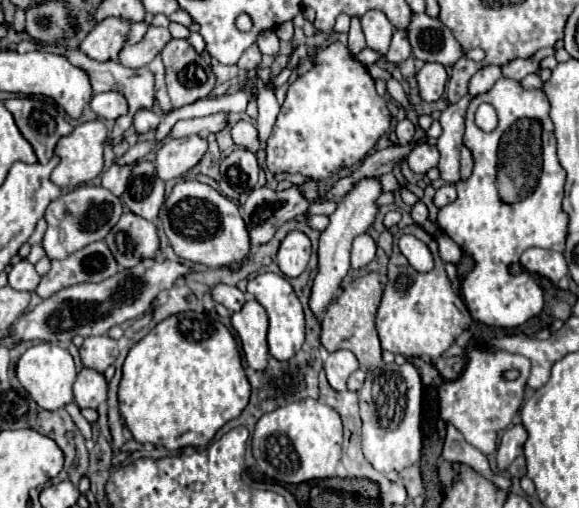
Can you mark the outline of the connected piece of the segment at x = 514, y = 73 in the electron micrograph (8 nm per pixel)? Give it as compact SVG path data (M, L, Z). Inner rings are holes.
M554 48L539 49L531 59L525 59L525 61L523 59L515 59L515 61L511 61L511 63L507 63L507 65L501 67L503 75L509 77L509 79L515 79L515 81L521 81L525 75L535 73L535 69L539 67L539 61L543 57L554 55L555 52Z

